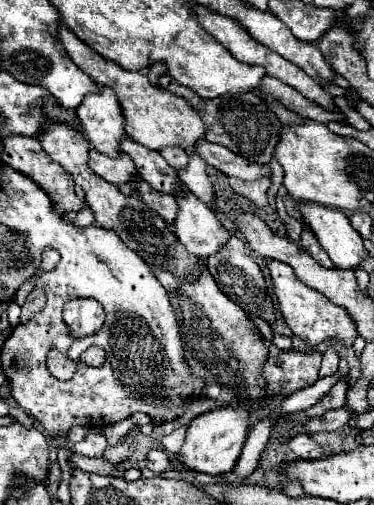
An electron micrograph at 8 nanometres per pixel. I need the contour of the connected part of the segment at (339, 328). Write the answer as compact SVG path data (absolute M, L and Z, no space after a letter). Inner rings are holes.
M267 259L267 267L269 267L271 277L273 277L275 295L281 303L281 313L283 313L287 325L291 327L293 335L301 337L309 347L317 347L329 339L337 339L345 347L353 345L353 341L357 337L357 327L355 327L353 317L343 307L335 305L325 295L321 295L319 291L301 283L289 265L285 265L281 261Z

